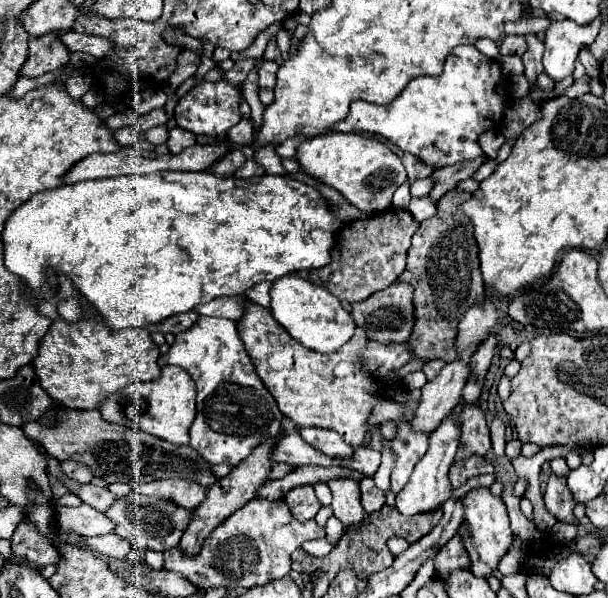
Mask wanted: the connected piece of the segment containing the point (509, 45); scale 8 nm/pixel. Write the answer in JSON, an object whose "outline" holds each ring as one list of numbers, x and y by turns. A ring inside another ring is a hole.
{"outline":[[507,35,503,39,503,43,499,45,499,53,501,55,523,55,527,51,527,41,525,37,519,37,519,35]]}

